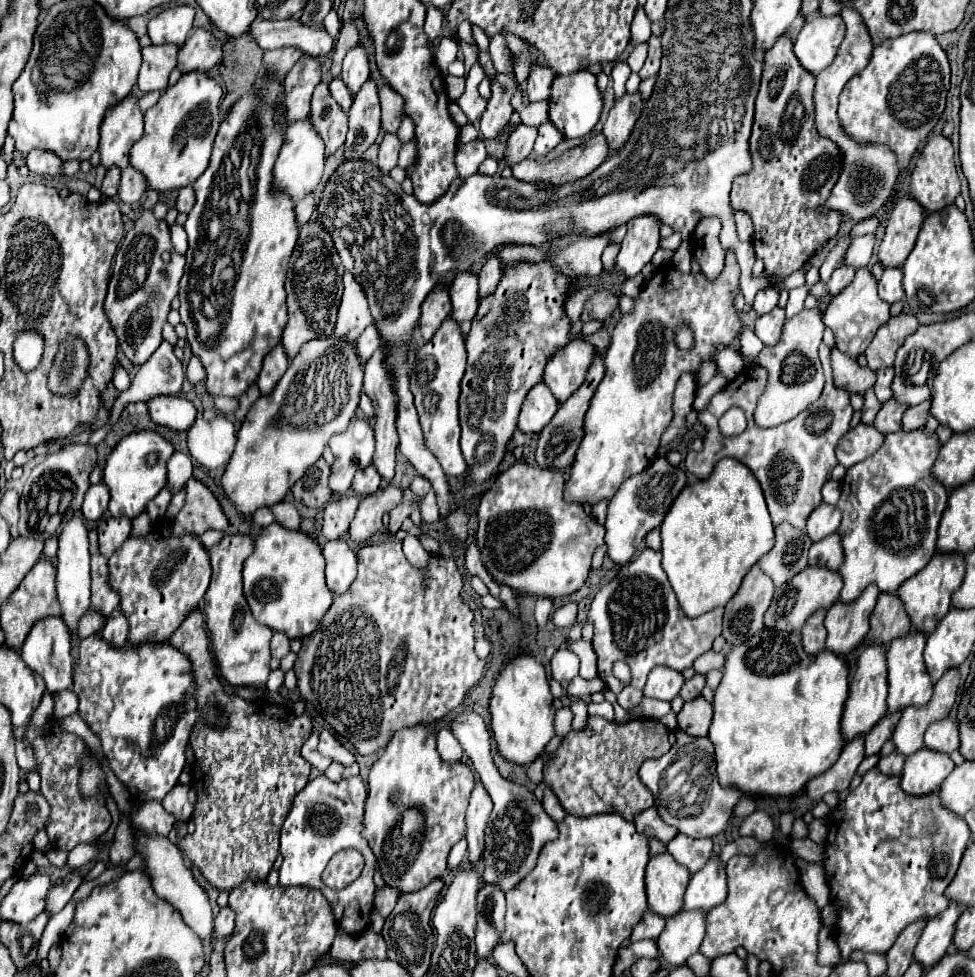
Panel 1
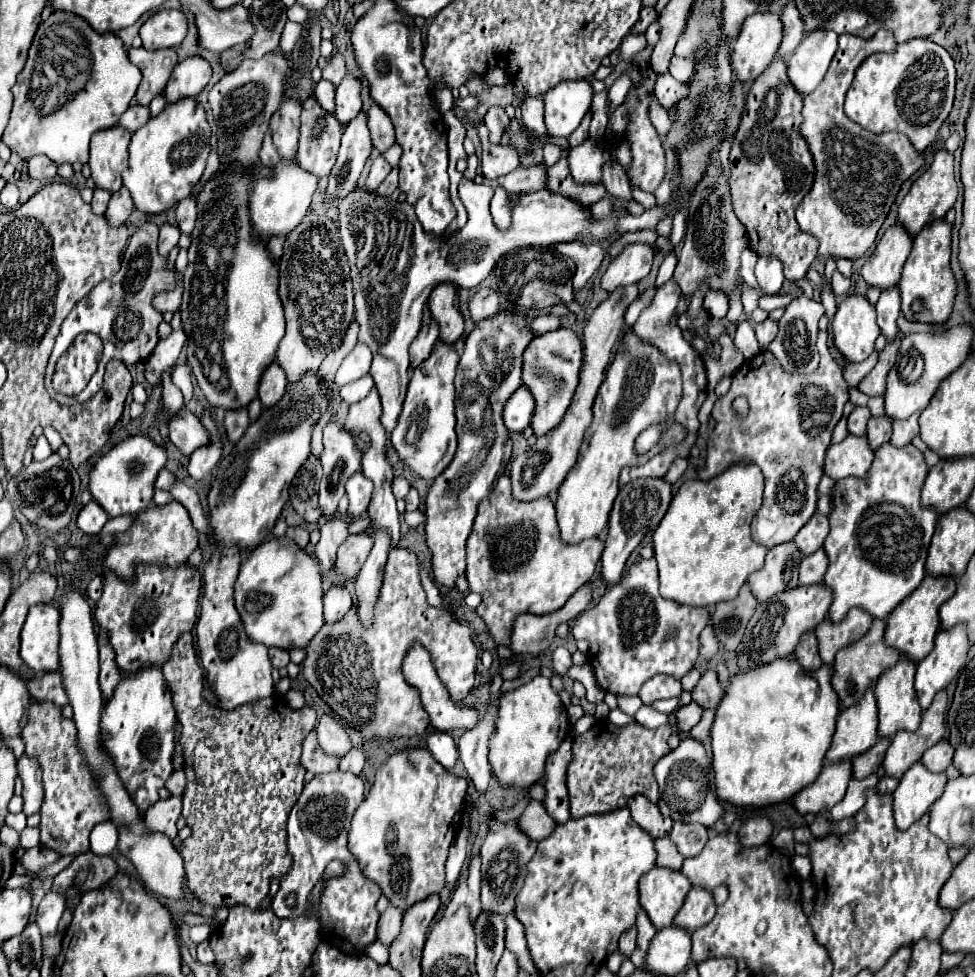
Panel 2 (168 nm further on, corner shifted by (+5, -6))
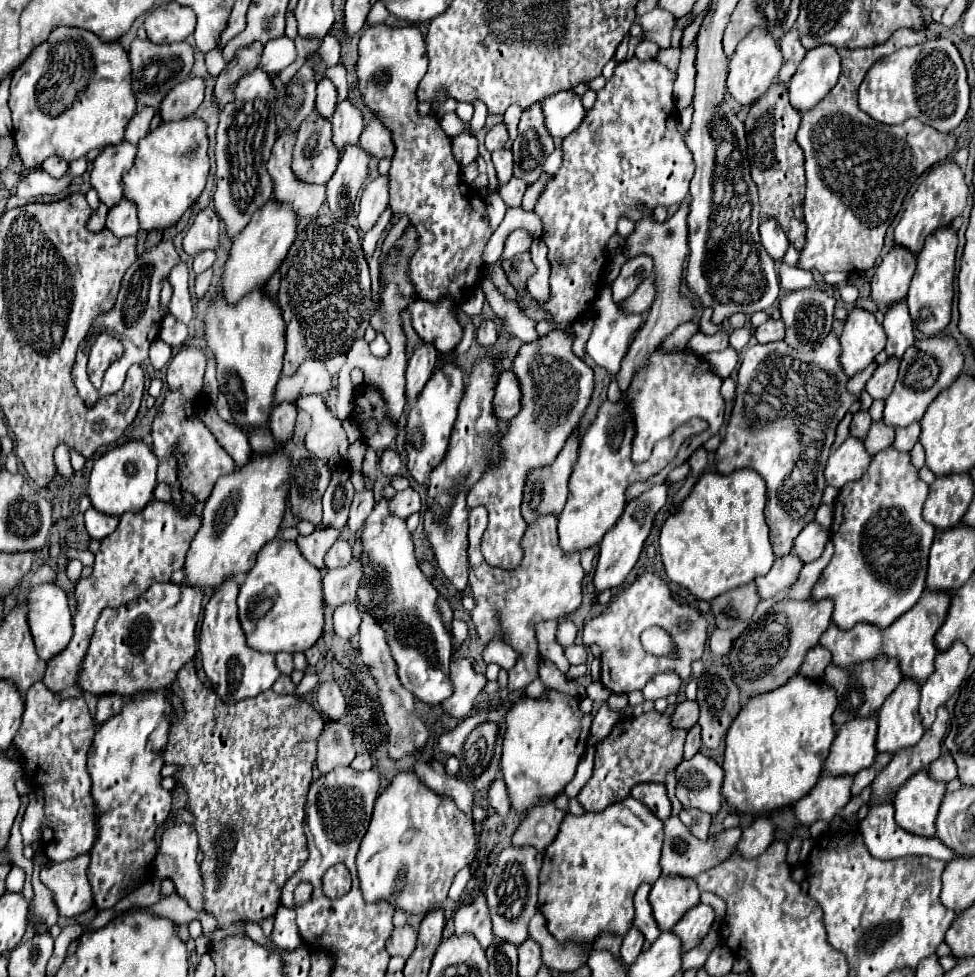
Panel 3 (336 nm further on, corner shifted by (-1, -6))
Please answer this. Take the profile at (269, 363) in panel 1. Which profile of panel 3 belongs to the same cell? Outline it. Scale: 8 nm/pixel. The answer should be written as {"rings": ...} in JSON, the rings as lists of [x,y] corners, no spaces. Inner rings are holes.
{"rings":[[[283,401],[281,405],[273,407],[271,419],[269,419],[269,429],[271,429],[277,443],[285,443],[293,435],[295,415],[297,415],[297,409],[293,403]]]}

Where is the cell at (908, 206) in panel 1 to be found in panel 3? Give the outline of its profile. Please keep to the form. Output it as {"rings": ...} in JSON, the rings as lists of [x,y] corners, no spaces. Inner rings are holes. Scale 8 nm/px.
{"rings":[[[893,245],[891,251],[875,267],[875,275],[871,279],[871,299],[881,303],[879,305],[881,311],[889,303],[901,301],[907,295],[913,271],[915,255],[907,247]]]}

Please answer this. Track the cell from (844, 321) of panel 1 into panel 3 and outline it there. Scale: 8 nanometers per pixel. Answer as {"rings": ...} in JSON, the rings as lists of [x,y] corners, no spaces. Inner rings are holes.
{"rings":[[[853,307],[845,319],[839,343],[841,367],[847,377],[853,377],[885,349],[885,331],[873,313]]]}

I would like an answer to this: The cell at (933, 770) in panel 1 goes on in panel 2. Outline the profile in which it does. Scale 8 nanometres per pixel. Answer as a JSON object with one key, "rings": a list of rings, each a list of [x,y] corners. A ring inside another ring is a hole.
{"rings":[[[915,763],[899,781],[893,793],[895,825],[905,831],[939,799],[947,783],[945,773],[931,773],[923,763]]]}

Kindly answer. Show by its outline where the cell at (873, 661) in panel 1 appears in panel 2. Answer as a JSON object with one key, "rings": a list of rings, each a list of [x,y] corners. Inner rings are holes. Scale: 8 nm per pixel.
{"rings":[[[867,691],[867,695],[863,695],[863,699],[855,707],[849,707],[847,711],[839,713],[837,731],[833,735],[833,743],[825,757],[827,757],[827,761],[837,763],[837,761],[861,755],[875,743],[877,743],[877,703],[875,703],[873,691]]]}

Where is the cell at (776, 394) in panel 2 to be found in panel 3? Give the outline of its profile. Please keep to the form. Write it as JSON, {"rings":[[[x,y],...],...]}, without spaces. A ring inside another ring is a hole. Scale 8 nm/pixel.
{"rings":[[[831,331],[817,349],[797,353],[795,361],[793,349],[783,341],[767,345],[755,343],[747,347],[739,367],[737,395],[729,415],[727,435],[715,453],[717,471],[727,475],[735,469],[749,467],[765,479],[765,521],[777,557],[789,555],[795,537],[815,519],[815,511],[821,505],[823,489],[827,485],[823,471],[835,441],[837,423],[857,401],[857,397],[847,391],[849,377],[841,369],[839,353],[839,339]],[[789,399],[801,399],[801,415],[797,413],[797,405]],[[799,459],[801,465],[797,465]]]}

